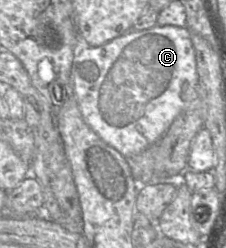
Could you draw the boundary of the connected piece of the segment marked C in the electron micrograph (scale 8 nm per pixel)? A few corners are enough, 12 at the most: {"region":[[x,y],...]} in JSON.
{"region":[[187,27],[79,37],[83,120],[125,158],[198,96]]}

